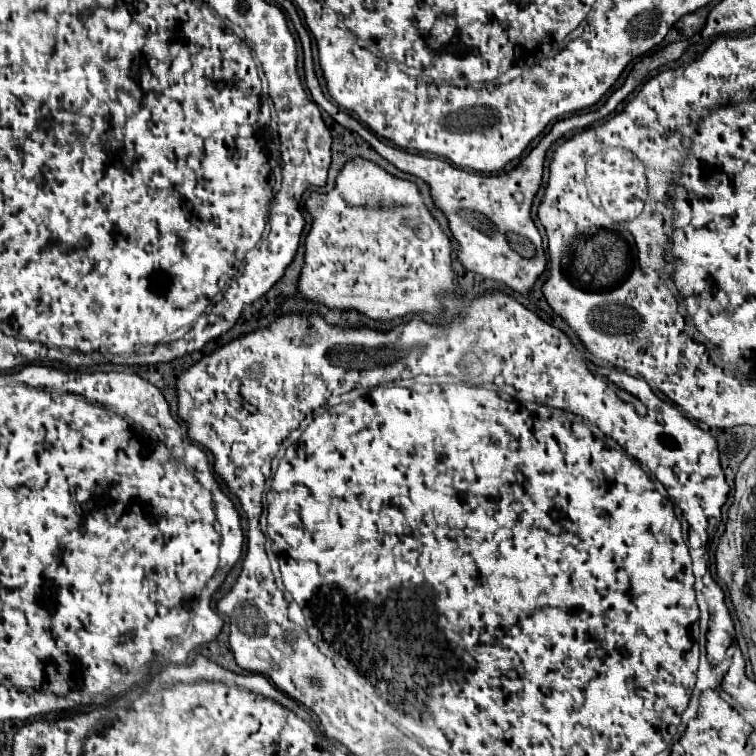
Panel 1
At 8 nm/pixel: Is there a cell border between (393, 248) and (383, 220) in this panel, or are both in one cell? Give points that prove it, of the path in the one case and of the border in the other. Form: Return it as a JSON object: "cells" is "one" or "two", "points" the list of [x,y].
{"cells":"one","points":[[383,236]]}

